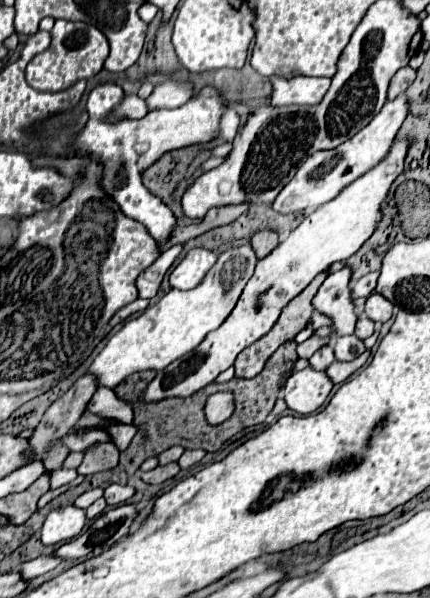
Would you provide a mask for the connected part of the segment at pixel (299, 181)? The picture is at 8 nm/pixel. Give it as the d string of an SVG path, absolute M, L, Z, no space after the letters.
M398 95L398 99L386 101L382 111L350 141L342 143L338 149L318 151L318 153L310 155L310 159L296 171L292 181L274 199L274 203L272 203L274 211L294 213L294 211L302 211L308 207L320 207L320 205L328 203L330 199L334 199L334 195L338 195L348 183L352 183L354 179L364 175L368 169L372 169L378 163L378 159L382 159L388 153L390 143L394 143L396 133L408 115L408 109L410 109L408 97Z

